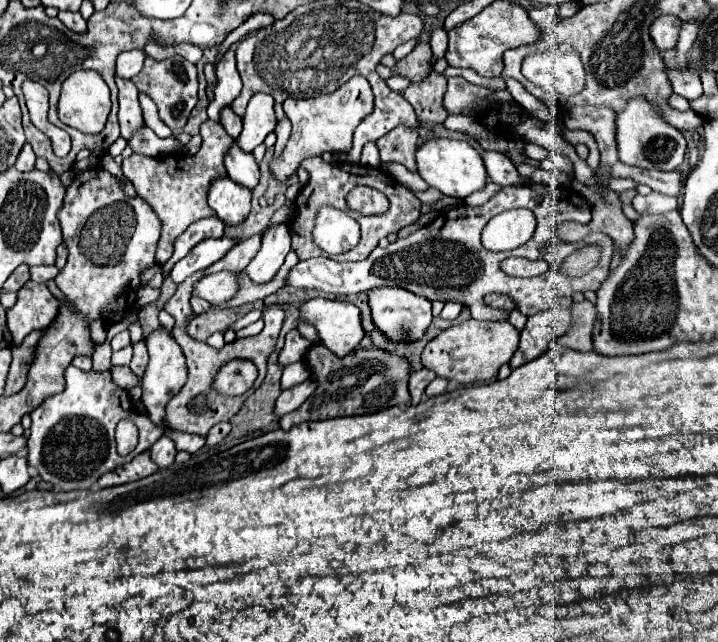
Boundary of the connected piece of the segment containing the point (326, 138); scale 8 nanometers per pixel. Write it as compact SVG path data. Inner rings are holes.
M356 75L330 95L318 95L312 99L288 97L282 107L286 117L292 121L292 135L282 155L270 161L270 173L280 183L290 179L298 171L304 159L320 157L322 153L348 153L352 147L352 133L360 125L360 121L372 113L374 101L372 101L372 89L368 87L368 81Z

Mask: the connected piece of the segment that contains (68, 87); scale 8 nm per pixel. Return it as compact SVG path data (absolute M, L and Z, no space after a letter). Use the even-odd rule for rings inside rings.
M76 71L64 81L58 117L68 127L96 135L110 113L110 91L96 71Z

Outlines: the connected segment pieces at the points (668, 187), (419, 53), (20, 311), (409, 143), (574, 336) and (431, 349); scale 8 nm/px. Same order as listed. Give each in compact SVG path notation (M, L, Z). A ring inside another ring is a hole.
M616 163L612 167L612 177L630 177L636 183L648 185L652 191L664 193L664 195L674 195L678 197L682 191L682 175L678 171L648 171L648 169L638 169L632 165L624 165L624 163Z
M418 43L412 53L408 53L404 59L396 61L396 69L386 69L384 65L378 65L378 75L384 81L392 75L402 75L410 83L420 83L428 77L432 65L432 51L428 43Z
M28 281L18 291L16 305L8 309L8 329L12 333L12 343L20 345L30 331L50 327L58 311L60 303L58 299L54 299L48 287Z
M396 127L396 131L390 131L382 139L378 139L380 165L384 165L384 163L402 163L410 171L415 171L414 151L416 151L416 145L418 145L416 129L408 131L408 127Z
M590 301L574 303L570 329L556 339L558 345L576 351L592 351L592 327L596 321L596 307Z
M468 319L448 327L436 339L432 339L422 353L422 365L426 369L432 369L438 377L444 377L448 381L454 379L462 385L474 383L474 379L488 381L498 375L498 369L504 363L510 361L510 357L518 349L518 341L520 331L510 323L480 323Z

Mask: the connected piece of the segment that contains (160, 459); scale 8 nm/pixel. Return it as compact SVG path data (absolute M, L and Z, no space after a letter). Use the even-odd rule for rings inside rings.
M160 437L152 447L150 447L150 455L152 455L152 461L158 465L158 467L162 467L162 469L166 469L166 467L170 467L172 463L174 463L174 457L176 457L176 445L174 445L174 441L170 439L170 437Z

